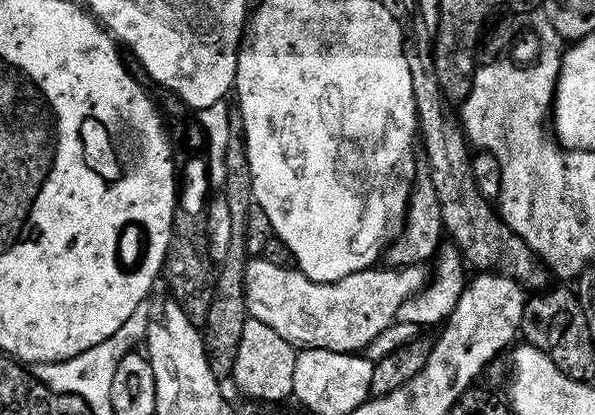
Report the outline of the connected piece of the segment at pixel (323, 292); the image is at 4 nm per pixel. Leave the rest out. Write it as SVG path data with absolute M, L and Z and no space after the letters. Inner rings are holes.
M251 259L247 263L247 312L254 320L265 323L281 335L296 349L305 351L326 351L336 355L355 355L364 352L368 346L390 329L399 318L400 307L412 302L427 285L427 275L419 267L405 267L395 271L381 269L358 272L338 285L314 285L298 271L290 273L271 261Z

